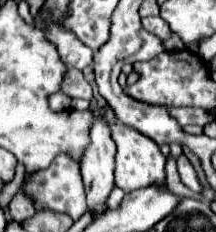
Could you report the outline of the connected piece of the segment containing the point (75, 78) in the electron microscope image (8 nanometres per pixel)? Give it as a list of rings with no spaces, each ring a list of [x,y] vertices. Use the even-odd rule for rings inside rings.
[[[69,68],[65,72],[63,84],[61,84],[61,92],[67,94],[69,98],[83,98],[83,100],[91,100],[91,96],[93,96],[93,88],[83,78],[83,72],[81,70],[73,70],[73,68]]]

